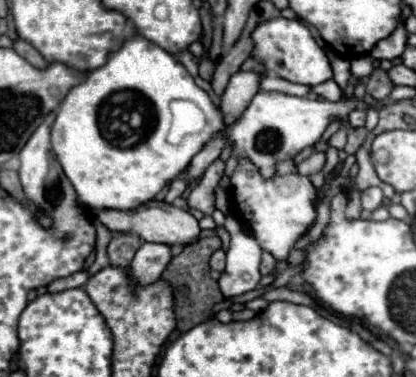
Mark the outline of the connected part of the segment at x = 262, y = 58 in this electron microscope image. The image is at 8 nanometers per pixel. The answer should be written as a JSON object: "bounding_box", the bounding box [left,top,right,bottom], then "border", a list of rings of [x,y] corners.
{"bounding_box":[251,16,333,86],"border":[[[279,16],[259,22],[251,32],[251,40],[253,40],[251,56],[257,58],[267,70],[273,70],[279,78],[305,86],[317,86],[333,78],[333,70],[329,66],[325,52],[319,48],[309,28],[299,20],[287,20]]]}

